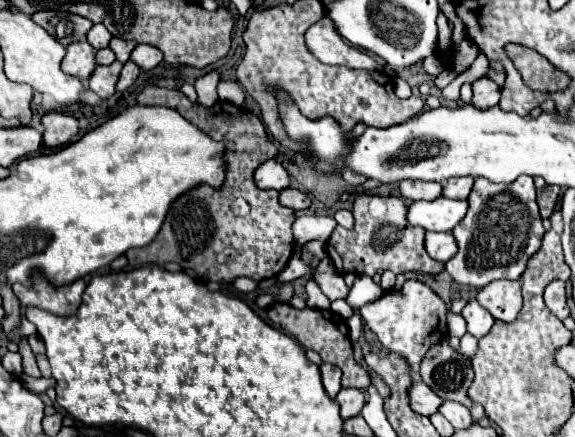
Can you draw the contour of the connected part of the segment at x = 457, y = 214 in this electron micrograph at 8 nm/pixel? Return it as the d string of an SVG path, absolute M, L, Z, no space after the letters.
M438 196L436 200L430 202L424 200L412 202L406 218L410 226L420 226L432 232L452 232L452 228L464 218L466 210L468 210L466 200L450 200Z

